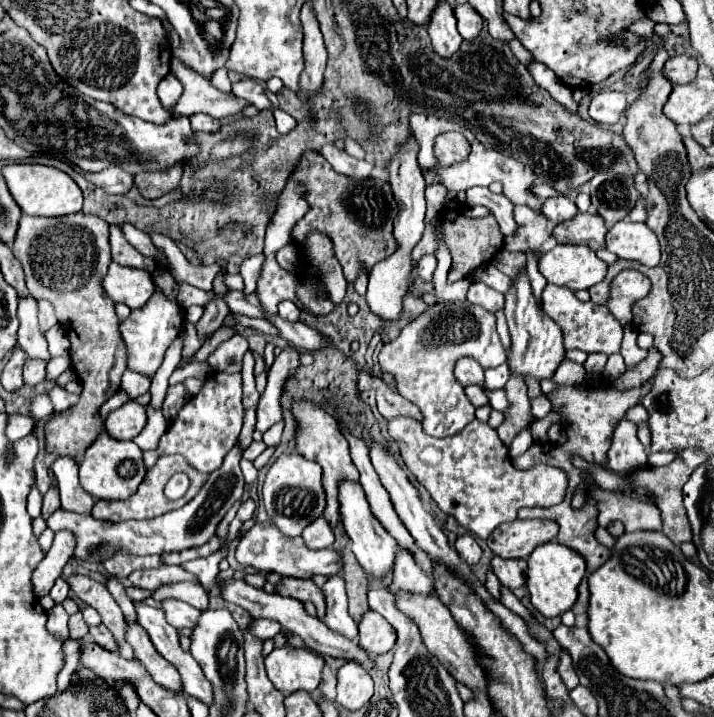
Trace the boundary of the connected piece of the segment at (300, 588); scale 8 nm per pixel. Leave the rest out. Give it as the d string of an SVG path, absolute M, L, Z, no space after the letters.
M282 579L282 585L278 585L276 589L284 597L294 597L300 601L312 601L316 605L316 611L320 611L318 615L324 617L324 611L326 611L324 595L310 579Z

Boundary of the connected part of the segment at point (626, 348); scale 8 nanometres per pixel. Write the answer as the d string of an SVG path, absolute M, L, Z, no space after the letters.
M626 325L626 327L624 327L622 351L620 351L620 355L622 355L624 361L626 361L626 367L634 367L634 365L638 365L642 359L646 359L646 351L636 345L636 337L638 337L636 327L634 327L634 325Z

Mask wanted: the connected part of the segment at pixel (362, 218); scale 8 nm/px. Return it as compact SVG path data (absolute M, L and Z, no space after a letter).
M304 151L298 165L290 173L292 179L300 187L304 187L306 201L310 205L308 213L294 225L292 229L292 243L302 251L302 269L298 269L298 279L310 285L322 283L322 275L316 267L312 267L310 259L304 257L304 243L310 231L326 233L332 241L334 255L342 265L344 277L348 283L358 279L360 269L364 267L366 273L370 269L392 255L396 251L396 241L392 239L392 219L396 217L396 201L392 197L390 185L384 181L354 181L352 177L340 175L332 169L332 165L318 153L318 151Z

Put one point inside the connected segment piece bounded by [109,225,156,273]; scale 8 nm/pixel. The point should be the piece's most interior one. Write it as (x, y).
(122, 252)

